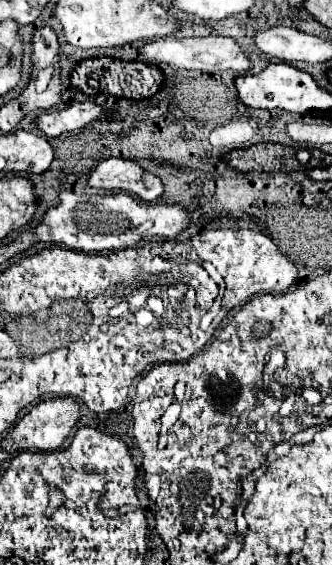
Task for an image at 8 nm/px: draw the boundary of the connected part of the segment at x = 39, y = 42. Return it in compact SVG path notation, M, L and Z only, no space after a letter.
M41 27L33 35L33 65L37 69L45 69L47 65L56 65L59 61L59 41L57 33L51 27Z

